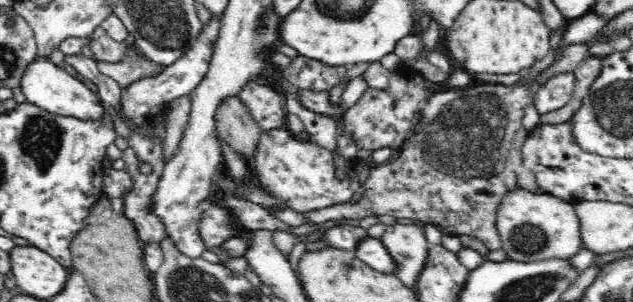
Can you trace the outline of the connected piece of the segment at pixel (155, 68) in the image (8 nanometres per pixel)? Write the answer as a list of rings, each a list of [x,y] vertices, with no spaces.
[[[135,42],[126,45],[126,54],[121,62],[111,64],[99,61],[97,66],[103,74],[113,77],[122,87],[145,77],[157,76],[165,67],[145,56]]]

